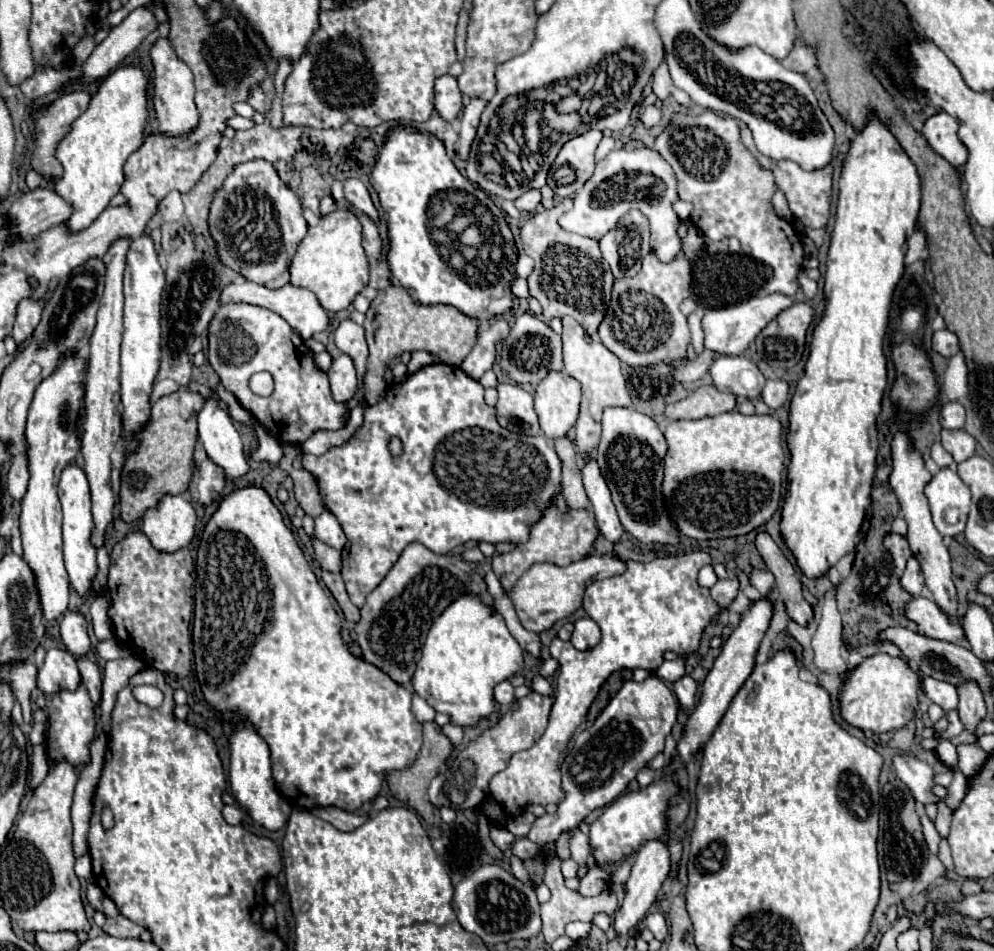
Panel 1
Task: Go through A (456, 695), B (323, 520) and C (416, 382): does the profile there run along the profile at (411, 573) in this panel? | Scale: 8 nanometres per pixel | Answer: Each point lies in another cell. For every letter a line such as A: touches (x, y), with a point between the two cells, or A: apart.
A: touches (437, 617)
B: apart
C: touches (398, 558)

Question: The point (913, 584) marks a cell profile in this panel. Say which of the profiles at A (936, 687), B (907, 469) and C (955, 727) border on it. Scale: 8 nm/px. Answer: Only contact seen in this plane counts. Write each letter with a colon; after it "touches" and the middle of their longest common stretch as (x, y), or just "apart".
A: apart
B: touches (920, 571)
C: apart

